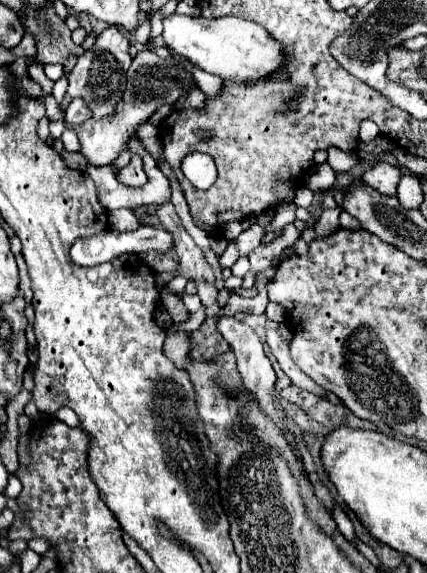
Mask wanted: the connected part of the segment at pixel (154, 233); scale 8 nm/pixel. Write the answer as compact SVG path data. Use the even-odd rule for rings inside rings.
M142 225L136 231L116 231L106 229L100 235L92 235L86 239L78 239L72 249L70 257L80 267L94 267L106 261L112 261L124 253L142 253L142 251L170 251L172 249L172 235L162 227Z

